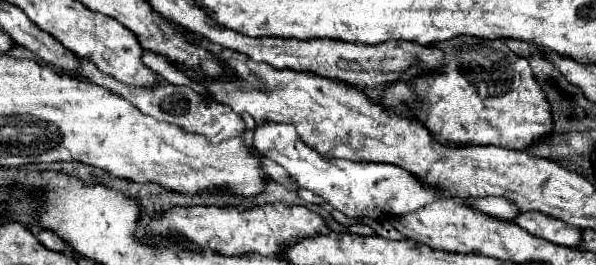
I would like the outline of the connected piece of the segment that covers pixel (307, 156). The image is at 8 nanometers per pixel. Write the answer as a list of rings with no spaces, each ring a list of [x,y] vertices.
[[[265,122],[263,126],[255,124],[253,146],[275,160],[283,168],[287,168],[289,176],[297,180],[297,184],[305,190],[311,190],[319,198],[323,198],[329,206],[343,212],[349,218],[385,218],[389,214],[403,216],[413,212],[425,204],[441,200],[435,190],[425,188],[413,174],[399,166],[389,164],[371,164],[371,162],[351,162],[339,158],[325,158],[313,148],[305,146],[295,128],[291,124]]]

